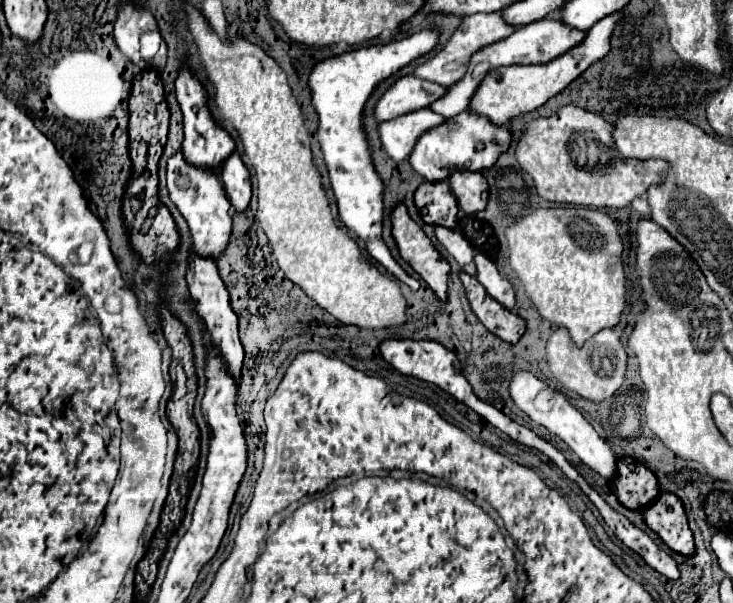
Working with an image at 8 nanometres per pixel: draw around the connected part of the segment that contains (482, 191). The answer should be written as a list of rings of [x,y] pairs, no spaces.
[[[458,171],[452,173],[450,179],[450,189],[458,201],[458,207],[464,213],[478,213],[486,207],[488,203],[488,183],[482,173],[474,171]]]

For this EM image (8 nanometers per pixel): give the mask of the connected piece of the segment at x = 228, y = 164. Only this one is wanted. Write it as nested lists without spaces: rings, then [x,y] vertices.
[[[234,151],[220,169],[222,183],[226,187],[228,199],[236,211],[244,211],[250,205],[250,173],[248,167],[242,163],[240,153]]]

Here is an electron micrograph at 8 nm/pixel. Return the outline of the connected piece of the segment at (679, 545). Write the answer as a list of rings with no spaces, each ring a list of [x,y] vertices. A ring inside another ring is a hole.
[[[660,493],[658,501],[650,509],[642,511],[646,525],[676,553],[694,555],[694,537],[688,527],[688,519],[682,501],[674,493]]]

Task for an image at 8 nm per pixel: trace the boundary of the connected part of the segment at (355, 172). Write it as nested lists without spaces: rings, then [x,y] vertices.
[[[424,29],[406,39],[392,41],[386,45],[362,47],[340,57],[332,57],[314,65],[308,85],[312,89],[312,103],[320,115],[318,139],[322,145],[322,153],[328,165],[332,189],[338,201],[338,213],[342,223],[366,241],[368,253],[396,279],[406,283],[412,291],[418,291],[420,283],[410,277],[392,257],[390,249],[382,241],[382,217],[384,217],[384,183],[374,169],[368,135],[362,127],[362,113],[368,97],[374,89],[388,77],[392,77],[398,69],[410,65],[418,57],[430,53],[438,45],[440,29]]]

